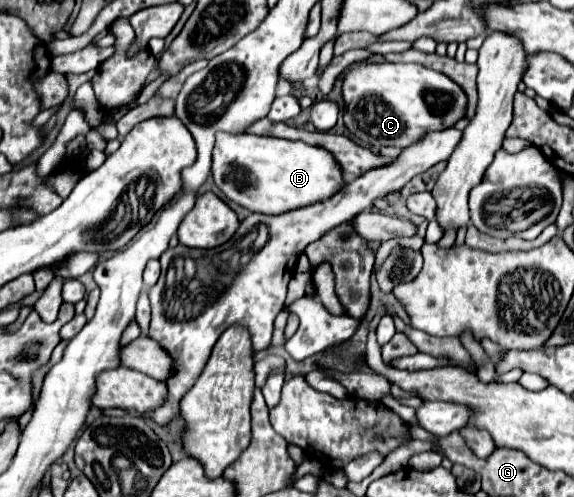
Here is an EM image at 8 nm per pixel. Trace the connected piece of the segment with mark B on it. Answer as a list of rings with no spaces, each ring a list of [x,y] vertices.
[[[217,132],[213,180],[229,200],[261,214],[283,214],[307,204],[329,200],[347,184],[337,160],[325,148],[301,140],[293,142],[255,134],[231,136],[227,132]]]

